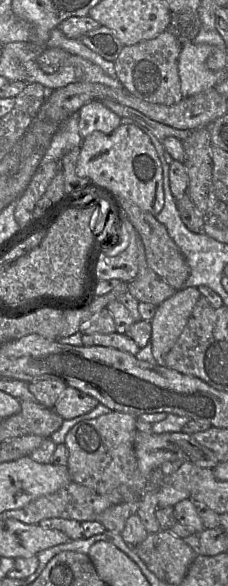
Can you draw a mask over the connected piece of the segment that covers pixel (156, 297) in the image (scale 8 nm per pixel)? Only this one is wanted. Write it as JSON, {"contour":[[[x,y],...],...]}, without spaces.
{"contour":[[[140,238],[137,246],[138,273],[132,281],[128,282],[128,291],[139,302],[158,306],[164,300],[174,295],[177,290],[166,283],[148,266],[144,246]]]}

